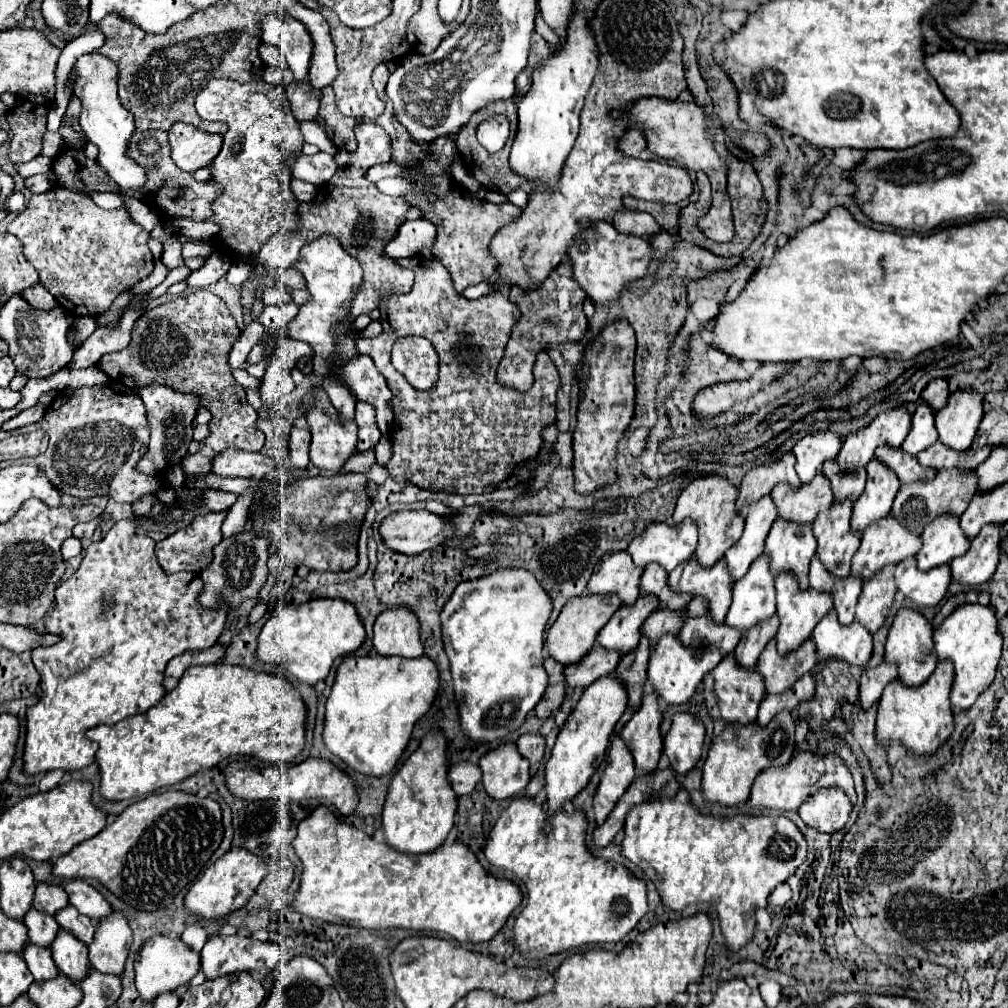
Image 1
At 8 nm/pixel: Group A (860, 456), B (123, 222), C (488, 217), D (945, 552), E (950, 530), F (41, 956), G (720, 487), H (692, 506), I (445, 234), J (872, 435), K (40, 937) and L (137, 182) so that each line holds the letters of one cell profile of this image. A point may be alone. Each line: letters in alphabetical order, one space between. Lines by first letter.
A J
B
C I
D E
F
G H
K
L

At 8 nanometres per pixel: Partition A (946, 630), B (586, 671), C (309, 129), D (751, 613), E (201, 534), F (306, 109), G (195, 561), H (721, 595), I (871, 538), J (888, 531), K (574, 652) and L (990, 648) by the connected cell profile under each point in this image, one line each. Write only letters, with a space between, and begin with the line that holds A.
A L
B
C
D
E G
F
H
I J
K

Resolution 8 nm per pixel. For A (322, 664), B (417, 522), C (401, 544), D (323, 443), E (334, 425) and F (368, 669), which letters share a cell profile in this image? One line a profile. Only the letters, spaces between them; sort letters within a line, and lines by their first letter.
A
B C
D E
F

